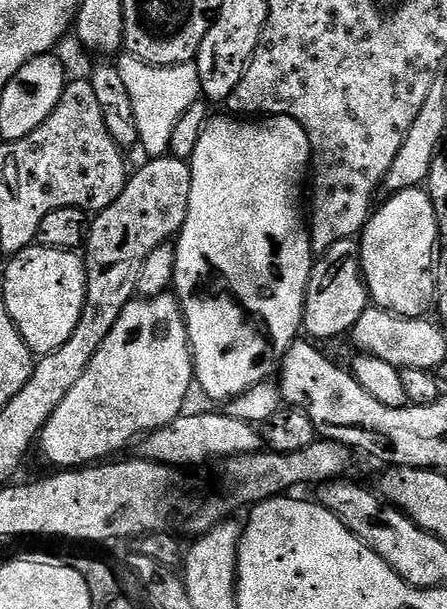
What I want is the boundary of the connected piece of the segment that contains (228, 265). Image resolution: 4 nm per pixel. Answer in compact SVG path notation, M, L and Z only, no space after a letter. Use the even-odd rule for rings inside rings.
M272 114L261 120L247 120L242 116L211 117L202 130L200 140L196 144L196 152L188 160L192 188L188 200L188 212L181 230L176 235L174 248L174 280L173 293L182 308L185 319L185 329L190 338L190 355L194 362L194 376L197 389L202 389L210 398L215 398L219 404L243 394L248 388L267 381L275 373L290 345L299 337L303 329L302 313L306 303L306 285L310 279L310 270L316 261L315 251L310 244L310 232L304 221L304 214L298 211L298 189L303 189L310 168L310 145L308 134L292 116Z

